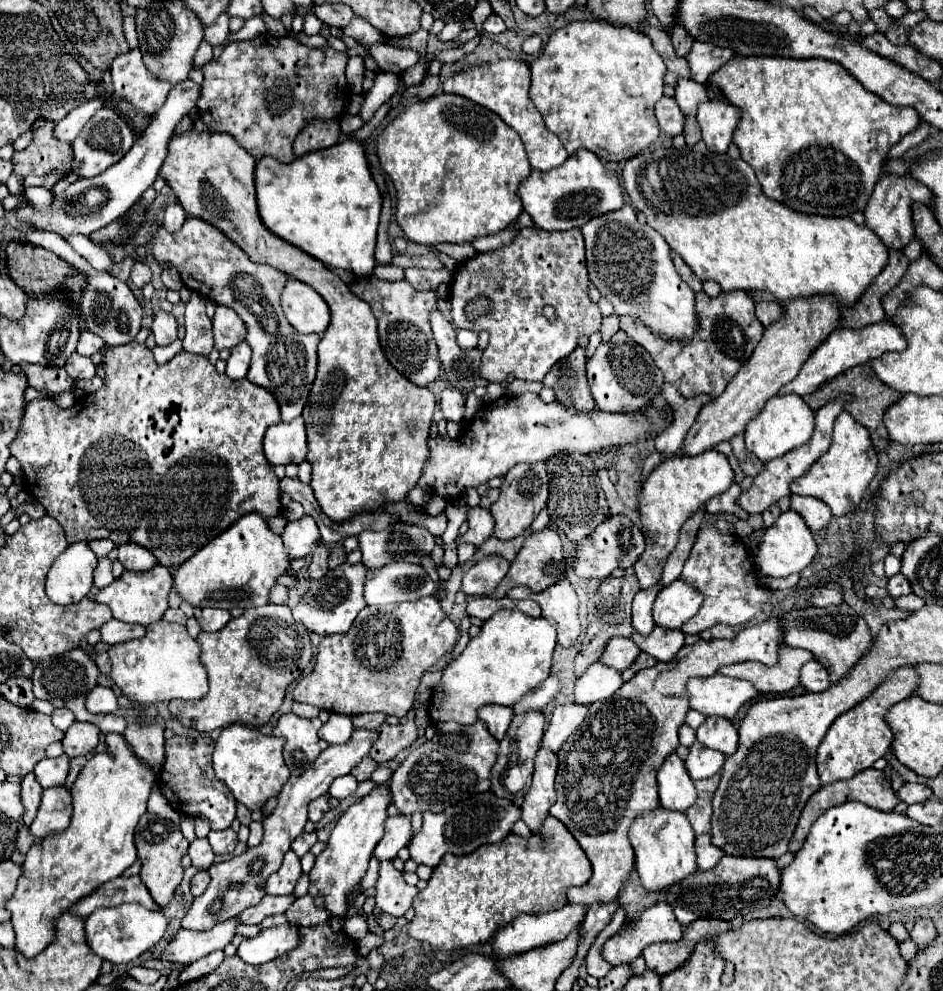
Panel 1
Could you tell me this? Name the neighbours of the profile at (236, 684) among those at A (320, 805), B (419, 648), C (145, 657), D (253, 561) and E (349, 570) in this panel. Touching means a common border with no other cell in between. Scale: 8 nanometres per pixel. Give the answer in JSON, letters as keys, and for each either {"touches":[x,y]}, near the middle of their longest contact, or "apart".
{"A":"apart","B":{"touches":[313,660]},"C":{"touches":[206,673]},"D":{"touches":[256,606]},"E":{"touches":[296,620]}}

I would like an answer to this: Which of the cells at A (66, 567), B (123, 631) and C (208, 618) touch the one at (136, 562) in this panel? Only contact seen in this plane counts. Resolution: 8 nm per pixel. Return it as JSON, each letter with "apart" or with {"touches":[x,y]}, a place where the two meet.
{"A":"apart","B":"apart","C":"apart"}

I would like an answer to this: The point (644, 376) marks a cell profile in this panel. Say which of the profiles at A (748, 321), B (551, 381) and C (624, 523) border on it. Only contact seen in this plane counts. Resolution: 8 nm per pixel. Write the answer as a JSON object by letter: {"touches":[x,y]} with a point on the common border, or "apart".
{"A":{"touches":[646,351]},"B":{"touches":[589,385]},"C":"apart"}

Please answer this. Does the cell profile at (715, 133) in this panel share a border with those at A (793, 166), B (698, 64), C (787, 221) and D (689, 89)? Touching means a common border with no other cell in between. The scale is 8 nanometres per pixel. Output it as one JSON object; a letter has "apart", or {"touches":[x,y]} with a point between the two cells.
{"A":{"touches":[741,116]},"B":"apart","C":{"touches":[709,149]},"D":{"touches":[700,103]}}

